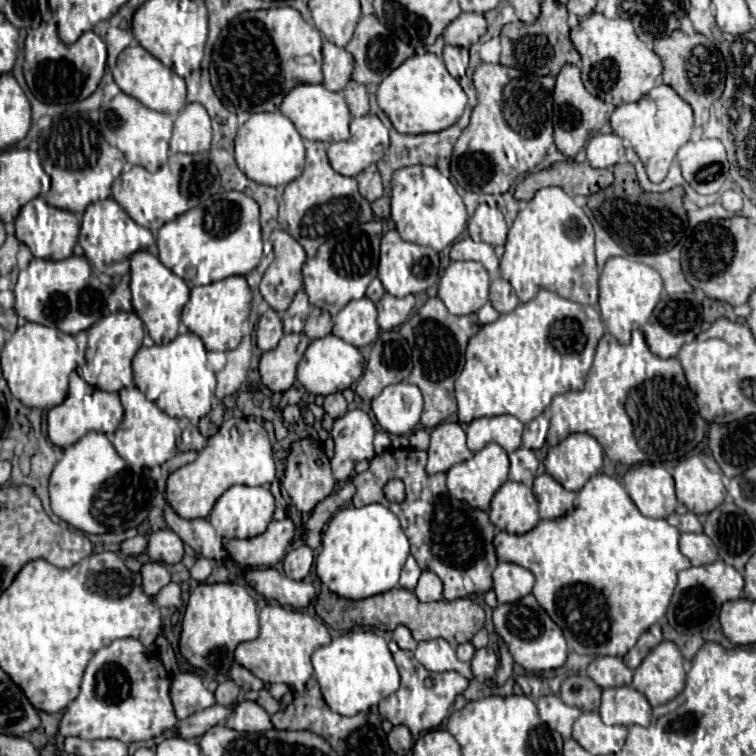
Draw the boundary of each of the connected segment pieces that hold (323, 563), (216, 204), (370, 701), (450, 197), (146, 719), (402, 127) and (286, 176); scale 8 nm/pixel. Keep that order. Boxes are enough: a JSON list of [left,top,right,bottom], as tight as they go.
[[316,504,410,598],[156,192,262,288],[312,632,400,716],[392,166,466,250],[58,638,178,744],[376,52,466,134],[236,112,306,186]]

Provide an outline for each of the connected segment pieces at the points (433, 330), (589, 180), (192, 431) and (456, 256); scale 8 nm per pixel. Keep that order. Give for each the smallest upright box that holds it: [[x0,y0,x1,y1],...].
[[400,298,480,428],[514,162,614,200],[178,426,206,452],[450,238,498,274]]

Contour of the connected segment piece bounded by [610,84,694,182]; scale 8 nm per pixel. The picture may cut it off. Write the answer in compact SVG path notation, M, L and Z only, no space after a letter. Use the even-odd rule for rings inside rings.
M660 84L638 102L616 106L610 114L610 126L614 134L618 134L636 150L648 172L650 182L662 182L678 148L690 140L694 120L690 104L686 104L670 86Z

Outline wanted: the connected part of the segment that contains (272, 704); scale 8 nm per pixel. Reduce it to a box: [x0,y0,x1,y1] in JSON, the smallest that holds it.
[256,690,278,716]

